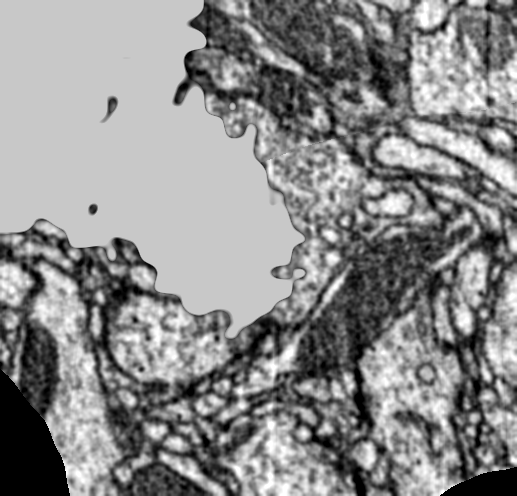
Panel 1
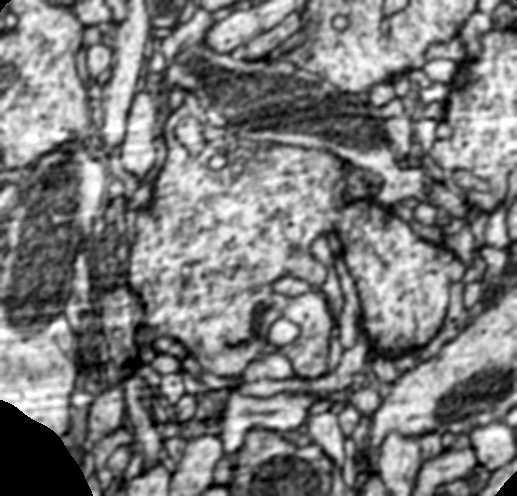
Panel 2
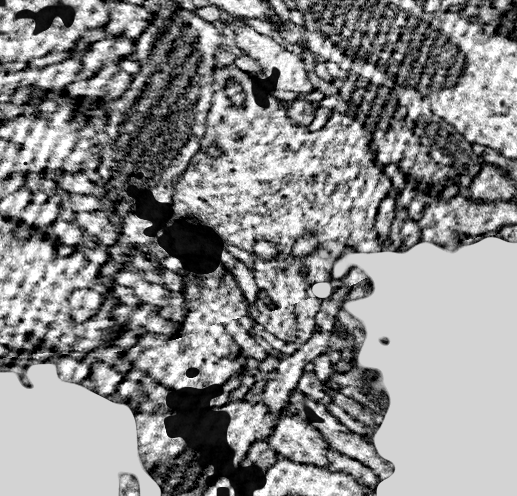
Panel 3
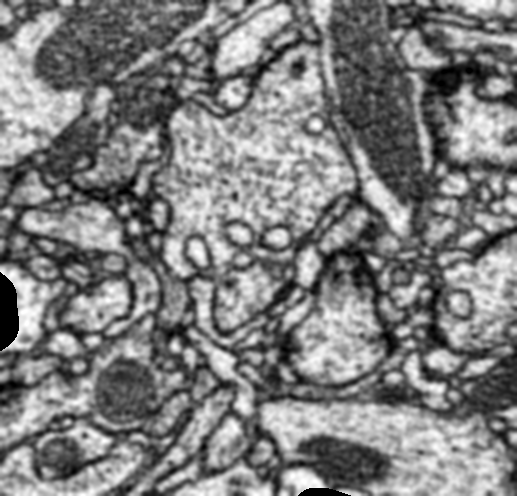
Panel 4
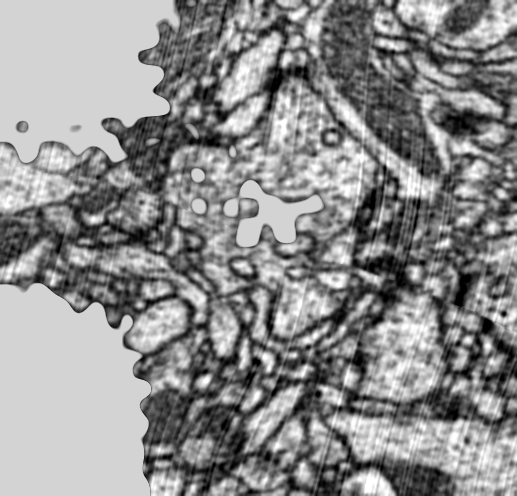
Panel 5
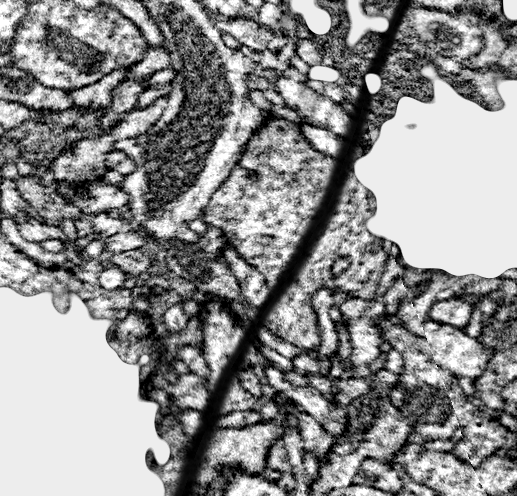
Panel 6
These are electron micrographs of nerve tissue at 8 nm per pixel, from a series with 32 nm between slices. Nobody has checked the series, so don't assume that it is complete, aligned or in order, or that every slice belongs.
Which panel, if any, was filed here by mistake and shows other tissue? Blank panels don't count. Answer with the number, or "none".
none

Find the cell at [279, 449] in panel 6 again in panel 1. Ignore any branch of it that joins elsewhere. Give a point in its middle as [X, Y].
[10, 321]

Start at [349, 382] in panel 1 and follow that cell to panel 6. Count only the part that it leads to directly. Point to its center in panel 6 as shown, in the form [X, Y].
[105, 227]

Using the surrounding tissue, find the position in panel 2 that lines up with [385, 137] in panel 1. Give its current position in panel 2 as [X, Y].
[126, 167]

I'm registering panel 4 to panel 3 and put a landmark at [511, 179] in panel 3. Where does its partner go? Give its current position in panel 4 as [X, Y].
[16, 188]

